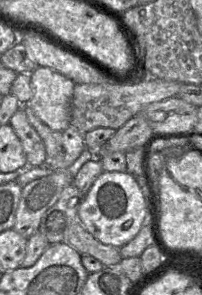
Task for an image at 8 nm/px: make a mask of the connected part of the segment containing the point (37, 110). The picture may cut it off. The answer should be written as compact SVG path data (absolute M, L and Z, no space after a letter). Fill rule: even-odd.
M37 66L37 68L31 73L31 88L32 88L33 96L26 104L21 104L21 106L27 105L33 111L35 116L41 122L43 122L45 125L47 125L50 129L52 129L54 131L63 132L63 131L65 131L70 126L70 120L71 120L71 100L72 100L72 96L73 96L74 86L75 86L75 83L72 80L70 80L69 78L67 78L66 76L62 75L61 73L59 73L59 72L57 72L57 71L51 69L51 68L48 68L48 67Z

